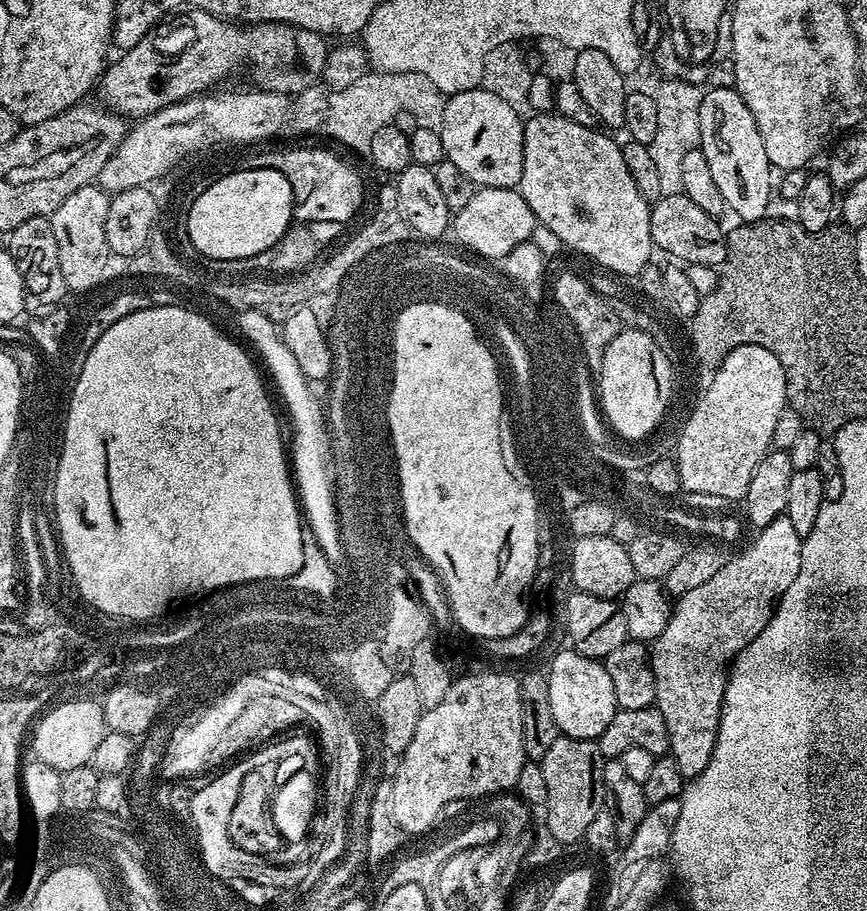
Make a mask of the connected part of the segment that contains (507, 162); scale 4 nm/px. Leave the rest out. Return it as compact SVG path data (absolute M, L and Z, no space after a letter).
M483 86L447 97L440 137L444 155L476 186L516 188L524 169L525 121L498 94Z

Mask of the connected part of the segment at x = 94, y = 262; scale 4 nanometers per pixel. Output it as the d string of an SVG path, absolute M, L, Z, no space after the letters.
M95 183L74 190L50 219L54 226L54 242L58 242L58 262L62 262L62 278L66 278L69 293L84 292L104 276L110 253L106 242L106 214L110 196Z

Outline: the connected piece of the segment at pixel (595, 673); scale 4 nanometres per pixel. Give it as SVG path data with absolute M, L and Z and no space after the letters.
M571 650L560 652L546 668L548 681L548 716L570 738L599 741L602 730L610 726L610 718L618 710L614 698L614 684L601 661Z

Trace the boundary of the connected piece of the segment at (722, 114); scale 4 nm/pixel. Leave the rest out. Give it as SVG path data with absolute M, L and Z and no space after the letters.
M708 88L702 98L702 106L698 110L700 123L700 146L706 154L706 163L714 177L718 190L722 190L722 198L729 209L740 215L744 222L760 222L765 219L764 211L768 208L768 199L774 196L774 169L766 158L766 146L762 142L762 134L758 134L758 126L754 122L754 114L750 114L750 106L735 88Z

